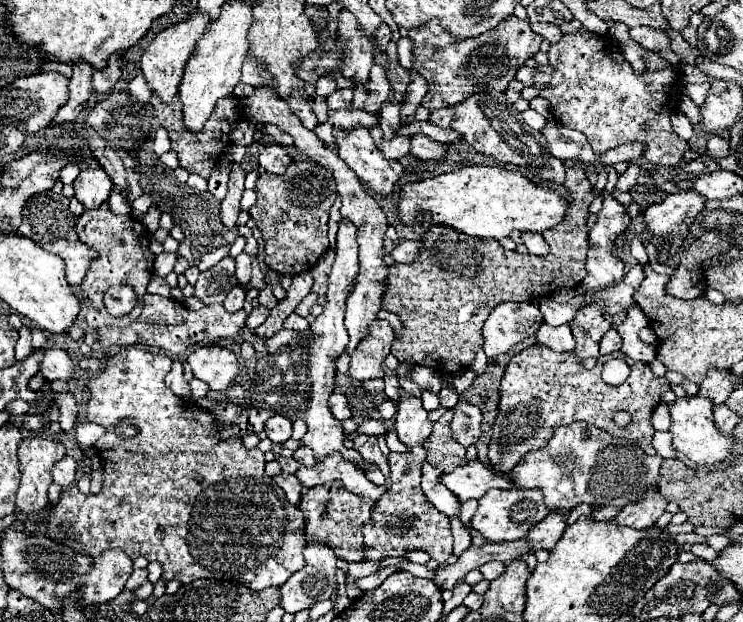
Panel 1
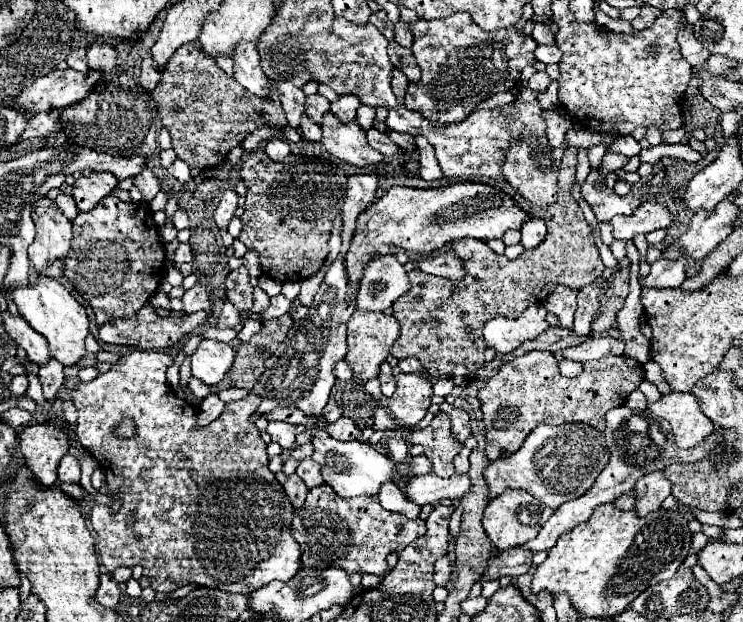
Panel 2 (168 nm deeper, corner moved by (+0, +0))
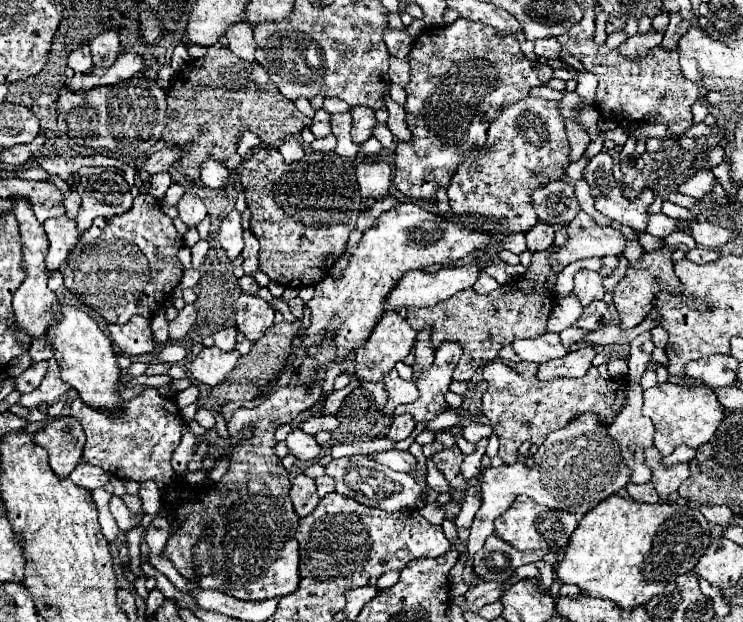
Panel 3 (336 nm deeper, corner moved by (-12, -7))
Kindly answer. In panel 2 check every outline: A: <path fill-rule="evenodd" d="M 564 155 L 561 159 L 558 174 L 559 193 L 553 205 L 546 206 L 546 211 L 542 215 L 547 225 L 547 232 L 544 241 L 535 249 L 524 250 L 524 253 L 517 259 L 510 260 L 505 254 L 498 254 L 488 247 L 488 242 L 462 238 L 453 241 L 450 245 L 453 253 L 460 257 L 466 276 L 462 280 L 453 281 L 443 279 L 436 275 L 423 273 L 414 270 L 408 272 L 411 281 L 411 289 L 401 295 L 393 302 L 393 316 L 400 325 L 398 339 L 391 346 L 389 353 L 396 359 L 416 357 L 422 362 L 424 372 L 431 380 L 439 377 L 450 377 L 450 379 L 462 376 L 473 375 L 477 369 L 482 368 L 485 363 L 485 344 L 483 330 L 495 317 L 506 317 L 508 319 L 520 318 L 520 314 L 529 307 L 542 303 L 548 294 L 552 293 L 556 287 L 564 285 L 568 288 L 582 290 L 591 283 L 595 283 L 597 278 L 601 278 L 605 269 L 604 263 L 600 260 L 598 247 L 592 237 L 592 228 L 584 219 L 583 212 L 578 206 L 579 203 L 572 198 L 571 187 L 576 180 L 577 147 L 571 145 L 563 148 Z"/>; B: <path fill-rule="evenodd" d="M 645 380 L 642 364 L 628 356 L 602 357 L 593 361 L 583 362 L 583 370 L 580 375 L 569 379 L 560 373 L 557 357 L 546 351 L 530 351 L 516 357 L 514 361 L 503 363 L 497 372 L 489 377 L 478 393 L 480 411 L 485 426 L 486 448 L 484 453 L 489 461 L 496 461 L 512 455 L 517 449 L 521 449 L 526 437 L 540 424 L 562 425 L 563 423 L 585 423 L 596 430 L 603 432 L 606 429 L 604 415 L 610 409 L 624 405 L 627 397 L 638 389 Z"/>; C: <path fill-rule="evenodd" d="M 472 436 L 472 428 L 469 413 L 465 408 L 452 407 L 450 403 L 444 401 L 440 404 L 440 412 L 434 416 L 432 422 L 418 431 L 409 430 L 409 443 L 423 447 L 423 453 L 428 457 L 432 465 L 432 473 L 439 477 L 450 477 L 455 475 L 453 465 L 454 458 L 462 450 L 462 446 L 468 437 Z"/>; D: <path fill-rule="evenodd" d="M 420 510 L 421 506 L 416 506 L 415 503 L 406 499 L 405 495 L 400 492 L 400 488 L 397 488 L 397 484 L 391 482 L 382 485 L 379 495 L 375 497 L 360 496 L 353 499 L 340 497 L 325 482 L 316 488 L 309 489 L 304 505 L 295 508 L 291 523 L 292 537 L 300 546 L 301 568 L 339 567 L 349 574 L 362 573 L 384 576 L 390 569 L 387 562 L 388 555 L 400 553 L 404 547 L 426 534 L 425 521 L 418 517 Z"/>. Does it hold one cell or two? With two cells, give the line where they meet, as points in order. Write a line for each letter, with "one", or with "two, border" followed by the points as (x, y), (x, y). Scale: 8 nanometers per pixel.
A: one
B: one
C: two, border (440, 412), (442, 411), (447, 415), (450, 421), (451, 434), (463, 445)
D: two, border (378, 496), (379, 503), (387, 510), (400, 512), (410, 518), (418, 518)

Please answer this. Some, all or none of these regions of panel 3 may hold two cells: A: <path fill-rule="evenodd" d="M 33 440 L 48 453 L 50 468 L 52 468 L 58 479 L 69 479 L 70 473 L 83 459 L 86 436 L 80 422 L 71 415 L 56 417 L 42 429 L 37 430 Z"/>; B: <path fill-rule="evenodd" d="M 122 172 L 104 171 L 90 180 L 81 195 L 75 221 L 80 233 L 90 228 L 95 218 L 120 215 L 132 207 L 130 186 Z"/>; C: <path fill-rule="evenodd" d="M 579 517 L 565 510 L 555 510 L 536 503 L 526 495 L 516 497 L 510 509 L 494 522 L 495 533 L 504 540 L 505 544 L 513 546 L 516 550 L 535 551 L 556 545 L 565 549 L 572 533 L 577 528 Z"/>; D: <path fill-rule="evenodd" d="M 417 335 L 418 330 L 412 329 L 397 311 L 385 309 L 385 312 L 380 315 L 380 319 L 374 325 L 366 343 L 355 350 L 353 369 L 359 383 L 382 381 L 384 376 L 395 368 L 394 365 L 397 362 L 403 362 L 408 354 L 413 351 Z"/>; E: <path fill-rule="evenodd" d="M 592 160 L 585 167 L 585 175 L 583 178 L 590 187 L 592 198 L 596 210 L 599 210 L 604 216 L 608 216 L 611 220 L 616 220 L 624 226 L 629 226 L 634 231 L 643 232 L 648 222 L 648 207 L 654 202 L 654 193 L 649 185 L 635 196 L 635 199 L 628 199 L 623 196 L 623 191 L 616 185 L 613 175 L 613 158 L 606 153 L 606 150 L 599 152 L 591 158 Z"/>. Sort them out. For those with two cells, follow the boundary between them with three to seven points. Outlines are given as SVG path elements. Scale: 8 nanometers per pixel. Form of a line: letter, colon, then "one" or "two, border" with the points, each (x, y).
A: one
B: one
C: one
D: one
E: one

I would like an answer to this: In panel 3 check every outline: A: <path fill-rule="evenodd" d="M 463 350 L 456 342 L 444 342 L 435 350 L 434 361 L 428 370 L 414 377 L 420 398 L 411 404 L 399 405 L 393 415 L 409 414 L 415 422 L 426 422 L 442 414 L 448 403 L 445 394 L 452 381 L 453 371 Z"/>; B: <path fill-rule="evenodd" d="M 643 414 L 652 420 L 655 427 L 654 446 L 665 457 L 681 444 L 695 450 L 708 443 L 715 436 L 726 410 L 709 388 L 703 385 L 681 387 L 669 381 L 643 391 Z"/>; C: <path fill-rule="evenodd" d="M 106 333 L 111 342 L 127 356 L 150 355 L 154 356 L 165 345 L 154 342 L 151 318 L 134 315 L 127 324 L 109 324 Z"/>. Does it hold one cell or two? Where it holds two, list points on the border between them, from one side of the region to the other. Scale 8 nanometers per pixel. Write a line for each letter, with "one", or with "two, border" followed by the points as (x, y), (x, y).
A: one
B: one
C: one

